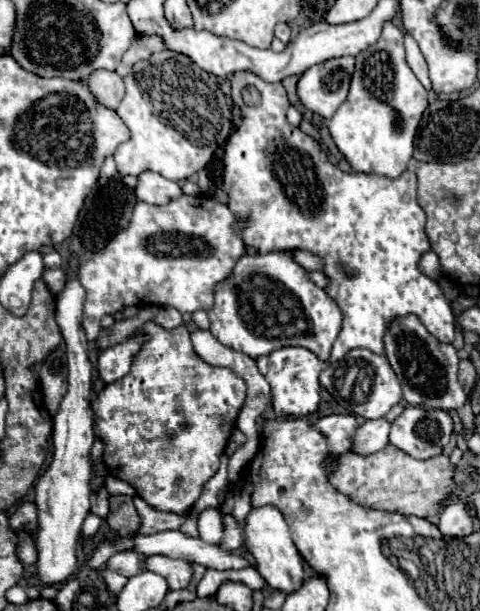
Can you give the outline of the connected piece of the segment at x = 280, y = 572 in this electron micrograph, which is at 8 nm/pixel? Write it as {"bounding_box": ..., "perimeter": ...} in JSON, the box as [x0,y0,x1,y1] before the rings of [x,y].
{"bounding_box":[244,504,304,594],"perimeter":[[[270,504],[262,506],[262,508],[252,508],[248,512],[246,524],[244,524],[244,542],[256,560],[256,570],[270,584],[270,588],[282,590],[286,594],[300,588],[300,584],[304,582],[302,558],[290,538],[290,528],[288,528],[282,512],[278,512],[278,508],[270,506]]]}

